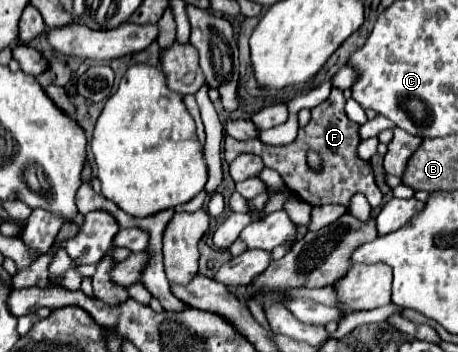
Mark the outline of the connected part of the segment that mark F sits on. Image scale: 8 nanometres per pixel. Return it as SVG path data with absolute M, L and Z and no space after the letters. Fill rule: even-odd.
M332 90L330 98L326 102L322 102L320 106L316 106L312 110L312 118L310 122L298 130L298 136L292 144L286 146L266 146L260 140L234 140L230 136L224 138L224 158L226 162L232 162L236 156L240 154L256 154L262 160L266 160L266 168L276 170L284 184L304 202L316 206L316 204L342 204L342 206L350 206L350 200L354 194L364 194L368 204L372 208L382 204L382 192L378 190L376 182L374 182L374 174L368 162L362 162L356 156L356 148L360 144L358 138L358 124L350 122L346 118L344 112L344 96L342 90ZM314 148L324 162L324 168L320 172L312 172L306 164L306 152Z

